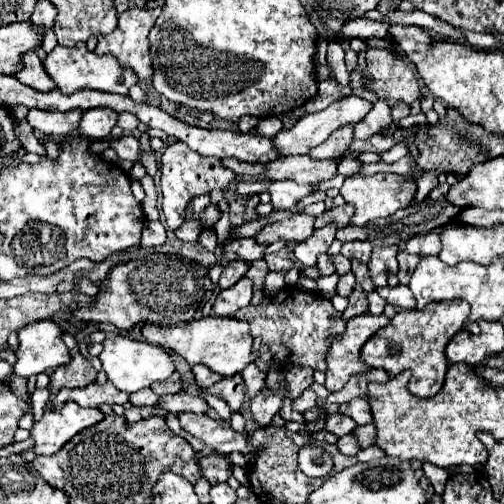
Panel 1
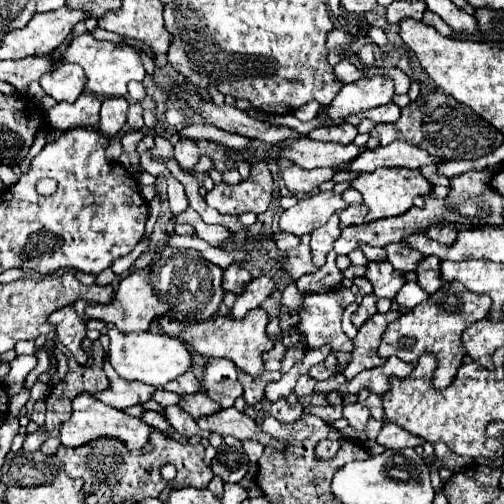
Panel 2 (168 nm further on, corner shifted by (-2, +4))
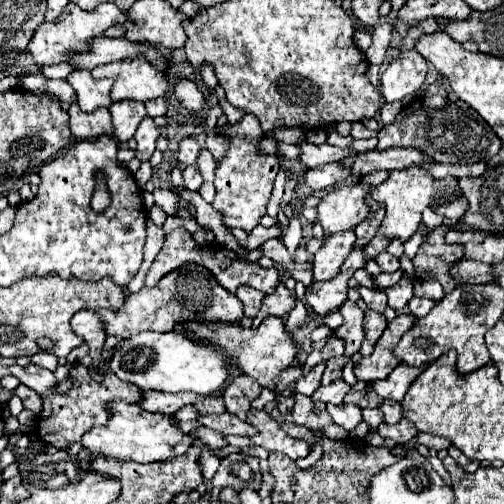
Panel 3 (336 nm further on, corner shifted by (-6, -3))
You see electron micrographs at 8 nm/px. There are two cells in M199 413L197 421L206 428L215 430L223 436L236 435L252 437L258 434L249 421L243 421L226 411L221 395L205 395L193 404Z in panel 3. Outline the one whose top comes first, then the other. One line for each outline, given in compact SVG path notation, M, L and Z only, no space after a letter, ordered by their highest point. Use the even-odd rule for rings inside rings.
M205 395L202 399L198 399L195 406L199 415L201 414L221 414L226 412L226 407L221 395Z
M227 411L221 414L201 414L197 421L202 426L215 430L223 436L235 434L236 436L252 437L258 434L257 428L249 421L240 420Z

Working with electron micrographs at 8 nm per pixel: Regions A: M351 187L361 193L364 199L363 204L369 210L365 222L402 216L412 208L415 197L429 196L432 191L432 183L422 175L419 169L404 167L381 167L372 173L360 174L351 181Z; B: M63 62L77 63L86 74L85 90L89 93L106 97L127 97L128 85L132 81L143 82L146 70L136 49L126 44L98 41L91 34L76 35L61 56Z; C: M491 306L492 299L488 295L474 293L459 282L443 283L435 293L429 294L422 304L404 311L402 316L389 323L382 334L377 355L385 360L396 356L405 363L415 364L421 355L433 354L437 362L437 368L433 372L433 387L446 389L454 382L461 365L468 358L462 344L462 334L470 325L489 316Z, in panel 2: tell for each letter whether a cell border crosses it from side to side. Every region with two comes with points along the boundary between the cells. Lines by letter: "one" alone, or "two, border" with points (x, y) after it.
A: one
B: one
C: one

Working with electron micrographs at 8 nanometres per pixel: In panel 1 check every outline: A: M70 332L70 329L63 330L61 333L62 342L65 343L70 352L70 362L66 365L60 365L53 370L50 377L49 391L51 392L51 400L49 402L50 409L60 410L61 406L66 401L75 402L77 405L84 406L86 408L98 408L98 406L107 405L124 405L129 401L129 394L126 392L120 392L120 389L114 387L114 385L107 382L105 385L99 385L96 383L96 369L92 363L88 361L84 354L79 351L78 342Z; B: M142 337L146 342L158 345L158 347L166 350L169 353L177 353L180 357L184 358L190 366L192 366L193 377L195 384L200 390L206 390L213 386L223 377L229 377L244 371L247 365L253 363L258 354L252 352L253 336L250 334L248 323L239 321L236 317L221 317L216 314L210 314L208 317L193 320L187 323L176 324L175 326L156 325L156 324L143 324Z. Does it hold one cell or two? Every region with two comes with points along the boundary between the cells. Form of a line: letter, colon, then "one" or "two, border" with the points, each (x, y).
A: two, border (94, 382), (83, 387), (63, 387), (51, 396)
B: two, border (192, 366), (201, 363), (223, 376)

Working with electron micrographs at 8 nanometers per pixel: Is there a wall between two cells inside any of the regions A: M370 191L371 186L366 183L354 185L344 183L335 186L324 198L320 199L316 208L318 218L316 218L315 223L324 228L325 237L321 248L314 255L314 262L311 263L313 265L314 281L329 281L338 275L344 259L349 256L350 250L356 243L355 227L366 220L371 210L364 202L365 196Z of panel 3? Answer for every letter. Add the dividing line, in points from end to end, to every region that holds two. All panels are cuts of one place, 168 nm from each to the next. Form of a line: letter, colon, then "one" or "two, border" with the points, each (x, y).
A: two, border (353, 231), (335, 231), (325, 235)

